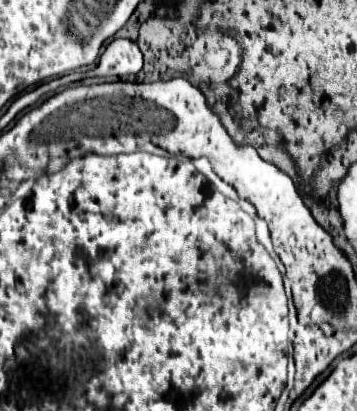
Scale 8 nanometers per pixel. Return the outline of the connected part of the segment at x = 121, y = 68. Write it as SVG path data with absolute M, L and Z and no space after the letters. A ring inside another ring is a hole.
M113 39L95 69L85 73L77 72L77 81L86 77L123 77L137 75L143 67L143 53L131 39Z

